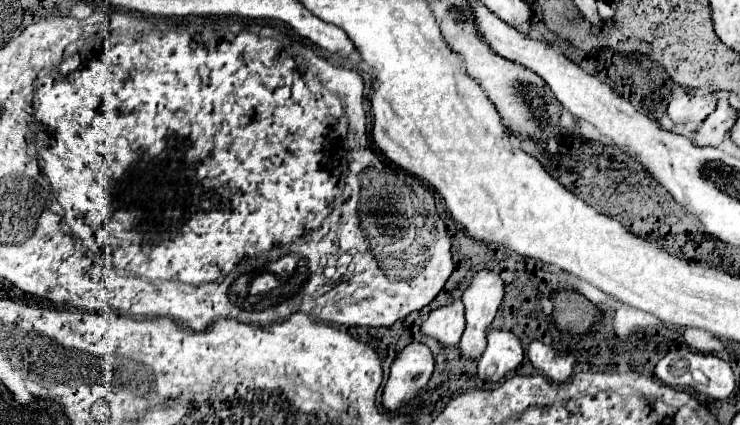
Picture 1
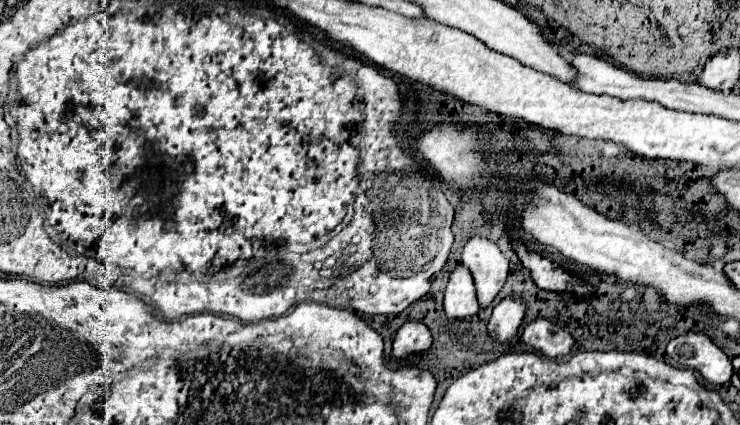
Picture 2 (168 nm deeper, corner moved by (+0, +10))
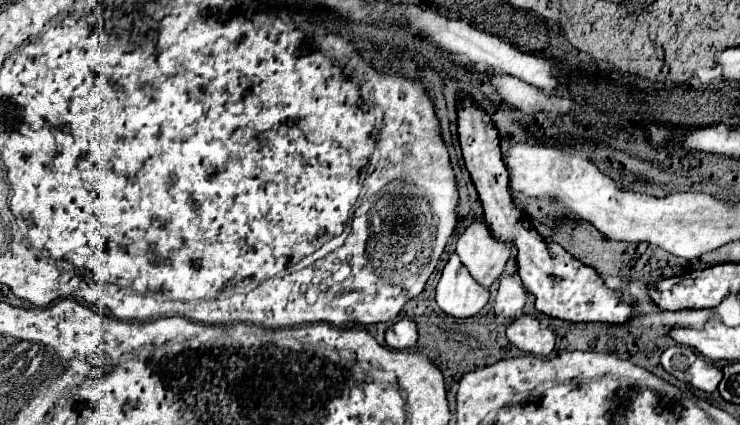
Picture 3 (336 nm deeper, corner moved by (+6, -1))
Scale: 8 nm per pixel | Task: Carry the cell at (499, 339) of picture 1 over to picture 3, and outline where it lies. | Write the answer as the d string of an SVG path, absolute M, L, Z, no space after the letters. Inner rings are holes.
M518 273L508 275L508 277L500 277L498 295L494 301L494 311L504 313L506 321L516 319L518 313L524 309L526 299L528 299L528 291L524 289Z

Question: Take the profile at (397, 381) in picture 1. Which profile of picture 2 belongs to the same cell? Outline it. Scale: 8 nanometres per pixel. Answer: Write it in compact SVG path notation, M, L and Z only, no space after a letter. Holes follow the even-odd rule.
M406 322L394 336L392 358L400 360L412 354L422 354L430 348L432 336L430 330L420 322Z

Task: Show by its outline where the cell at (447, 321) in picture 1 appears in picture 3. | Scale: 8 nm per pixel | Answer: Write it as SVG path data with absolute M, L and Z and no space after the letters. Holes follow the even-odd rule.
M452 253L436 287L438 307L456 319L476 315L488 303L488 291L472 279L468 269Z

